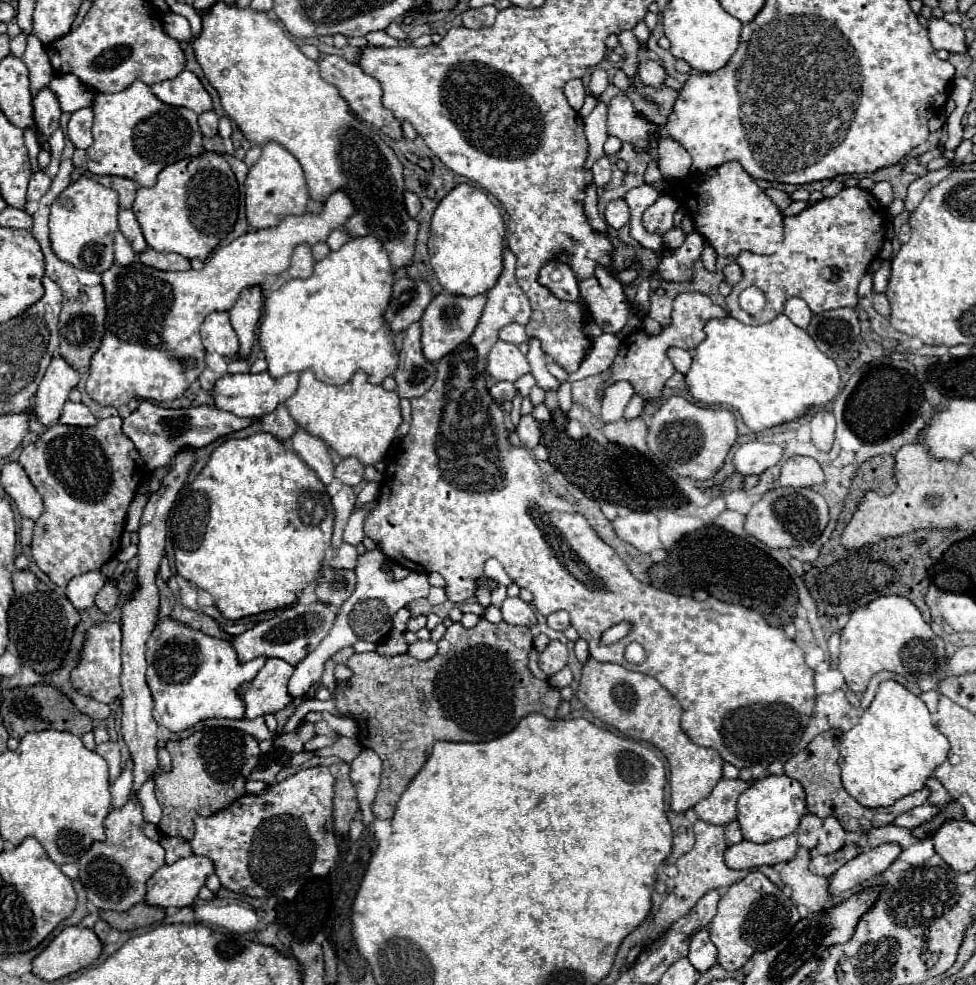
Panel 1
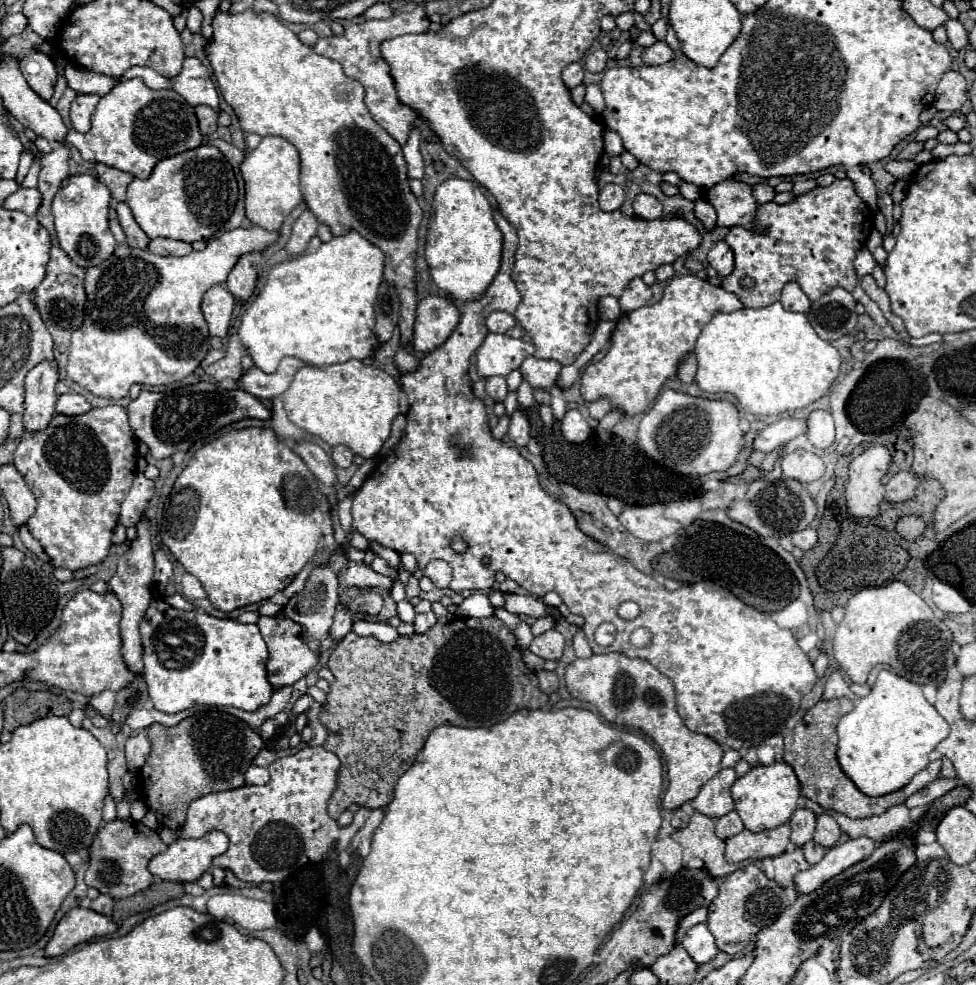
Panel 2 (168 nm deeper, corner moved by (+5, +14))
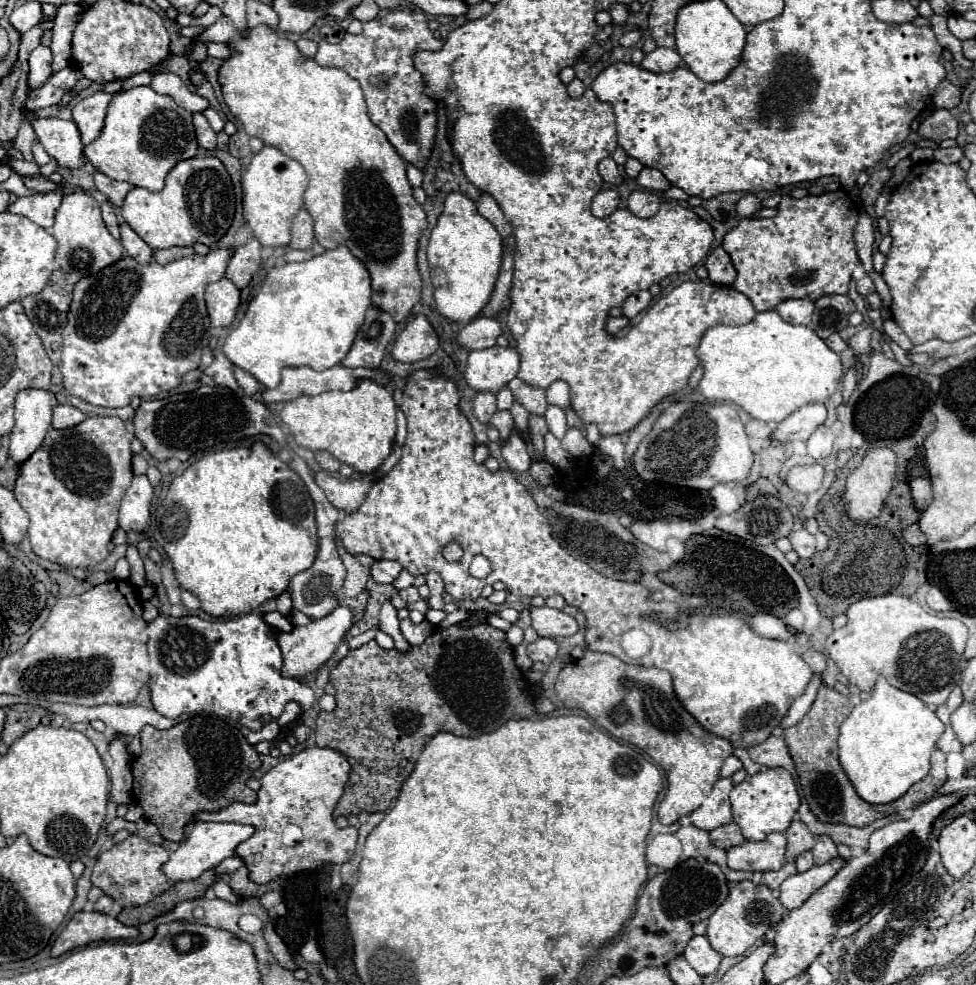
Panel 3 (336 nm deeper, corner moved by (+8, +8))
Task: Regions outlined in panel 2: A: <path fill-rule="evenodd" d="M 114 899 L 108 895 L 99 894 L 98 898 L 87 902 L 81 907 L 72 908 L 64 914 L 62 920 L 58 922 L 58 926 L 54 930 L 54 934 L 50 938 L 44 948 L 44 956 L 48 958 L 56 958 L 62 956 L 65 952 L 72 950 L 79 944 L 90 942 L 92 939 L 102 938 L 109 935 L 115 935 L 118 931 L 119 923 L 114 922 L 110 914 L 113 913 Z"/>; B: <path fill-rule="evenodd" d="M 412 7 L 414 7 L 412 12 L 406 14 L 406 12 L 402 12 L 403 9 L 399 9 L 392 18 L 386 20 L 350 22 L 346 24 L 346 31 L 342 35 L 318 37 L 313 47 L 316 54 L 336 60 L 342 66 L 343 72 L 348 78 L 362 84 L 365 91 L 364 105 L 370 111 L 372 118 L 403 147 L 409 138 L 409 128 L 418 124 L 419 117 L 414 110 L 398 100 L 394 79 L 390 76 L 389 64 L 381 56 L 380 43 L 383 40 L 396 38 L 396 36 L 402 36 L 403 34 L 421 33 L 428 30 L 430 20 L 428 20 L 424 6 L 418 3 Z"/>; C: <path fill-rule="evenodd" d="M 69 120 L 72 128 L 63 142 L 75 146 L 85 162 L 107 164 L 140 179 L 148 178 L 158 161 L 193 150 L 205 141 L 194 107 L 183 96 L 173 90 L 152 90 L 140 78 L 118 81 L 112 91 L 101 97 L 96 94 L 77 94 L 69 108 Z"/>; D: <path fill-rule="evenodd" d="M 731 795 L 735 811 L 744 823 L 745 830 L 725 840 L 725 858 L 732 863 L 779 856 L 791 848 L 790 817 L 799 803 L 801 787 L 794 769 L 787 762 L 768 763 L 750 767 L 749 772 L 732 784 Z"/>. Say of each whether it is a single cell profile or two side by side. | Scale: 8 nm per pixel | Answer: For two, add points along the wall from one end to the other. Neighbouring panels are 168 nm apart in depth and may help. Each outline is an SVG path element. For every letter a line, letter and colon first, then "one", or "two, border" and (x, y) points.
A: two, border (87, 905), (89, 908), (109, 917)
B: one
C: two, border (101, 97), (90, 115), (89, 128), (84, 132), (76, 131), (72, 128)
D: two, border (788, 823), (782, 823), (776, 827), (756, 832), (745, 829)

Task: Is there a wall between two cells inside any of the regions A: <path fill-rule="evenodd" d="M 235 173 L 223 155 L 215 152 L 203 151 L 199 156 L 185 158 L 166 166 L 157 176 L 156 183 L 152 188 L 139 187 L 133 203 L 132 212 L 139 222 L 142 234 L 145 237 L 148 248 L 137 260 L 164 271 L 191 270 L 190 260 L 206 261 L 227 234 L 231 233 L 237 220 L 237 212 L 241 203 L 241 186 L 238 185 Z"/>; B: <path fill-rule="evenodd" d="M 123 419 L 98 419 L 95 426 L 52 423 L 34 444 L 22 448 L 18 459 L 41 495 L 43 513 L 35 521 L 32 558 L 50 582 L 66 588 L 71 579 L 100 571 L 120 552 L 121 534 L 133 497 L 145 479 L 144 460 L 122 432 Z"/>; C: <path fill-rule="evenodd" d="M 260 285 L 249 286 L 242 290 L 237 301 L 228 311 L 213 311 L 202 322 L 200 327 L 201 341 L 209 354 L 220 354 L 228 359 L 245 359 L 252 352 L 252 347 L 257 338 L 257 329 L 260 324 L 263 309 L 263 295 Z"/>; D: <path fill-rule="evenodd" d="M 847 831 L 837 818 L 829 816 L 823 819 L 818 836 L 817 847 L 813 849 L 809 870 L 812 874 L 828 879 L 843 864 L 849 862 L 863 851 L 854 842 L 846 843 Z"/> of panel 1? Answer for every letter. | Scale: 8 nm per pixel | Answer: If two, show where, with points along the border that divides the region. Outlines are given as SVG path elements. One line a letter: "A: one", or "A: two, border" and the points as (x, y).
A: two, border (148, 247), (158, 251), (180, 253), (189, 261)
B: one
C: two, border (228, 310), (230, 324), (238, 339), (239, 349), (237, 357)
D: two, border (846, 845), (831, 853), (813, 852)

